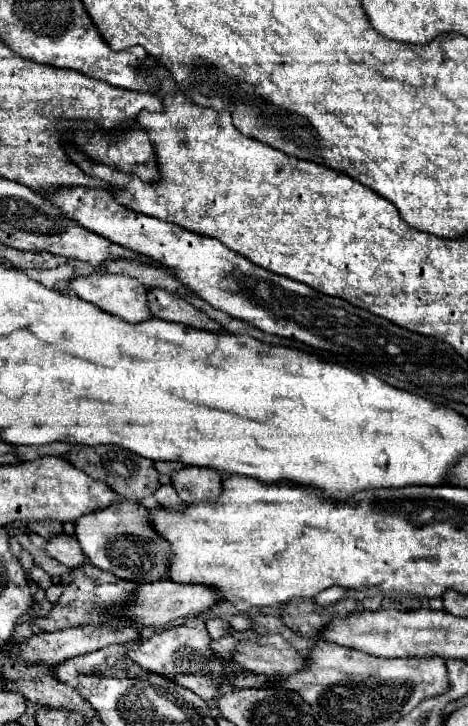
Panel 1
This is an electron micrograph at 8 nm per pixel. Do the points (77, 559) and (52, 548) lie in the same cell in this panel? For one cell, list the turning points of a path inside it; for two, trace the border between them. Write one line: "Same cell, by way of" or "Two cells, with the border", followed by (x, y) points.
Same cell, by way of (65, 550)

